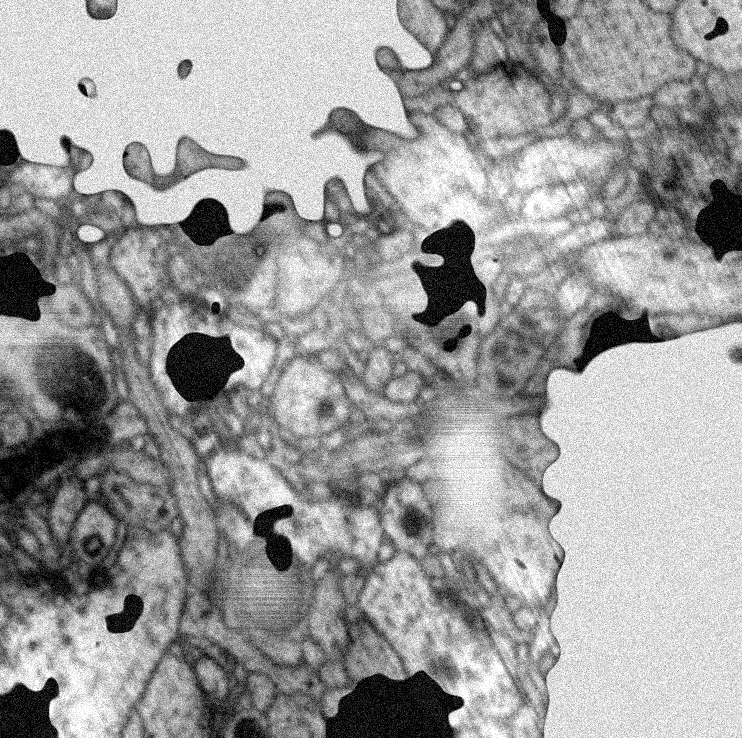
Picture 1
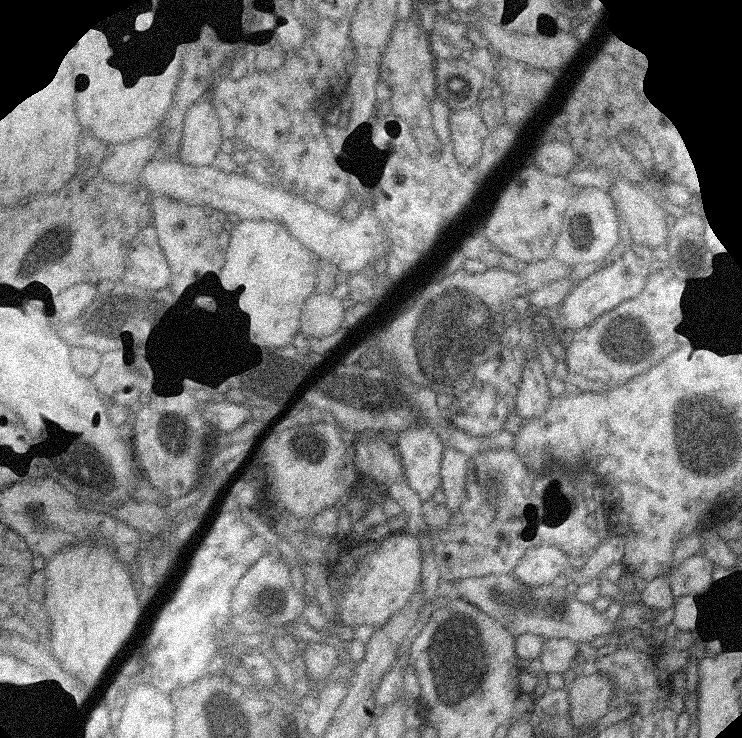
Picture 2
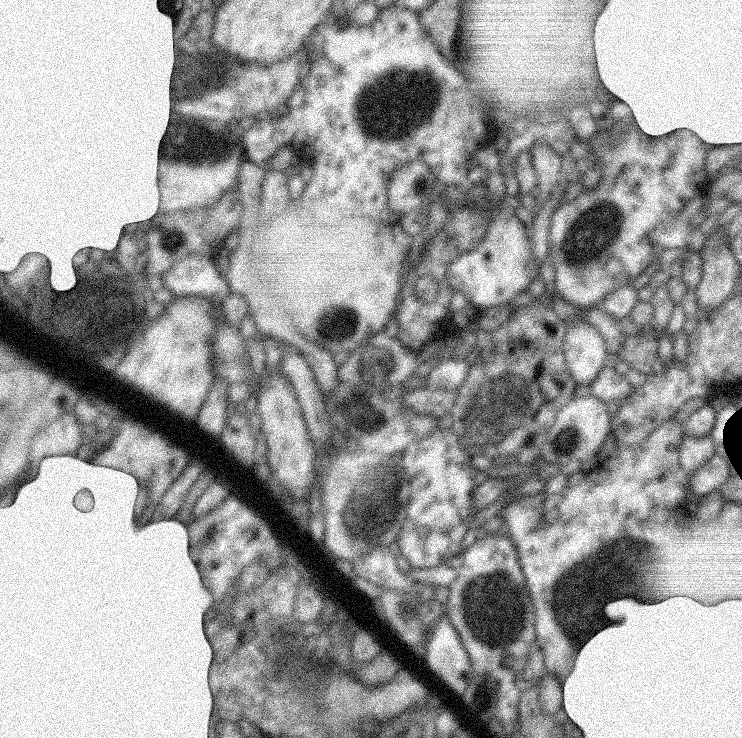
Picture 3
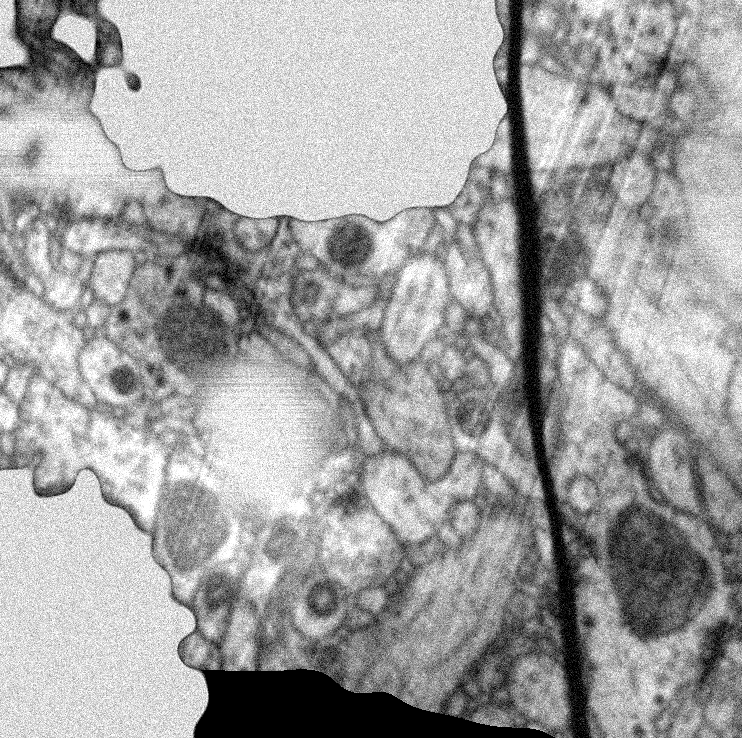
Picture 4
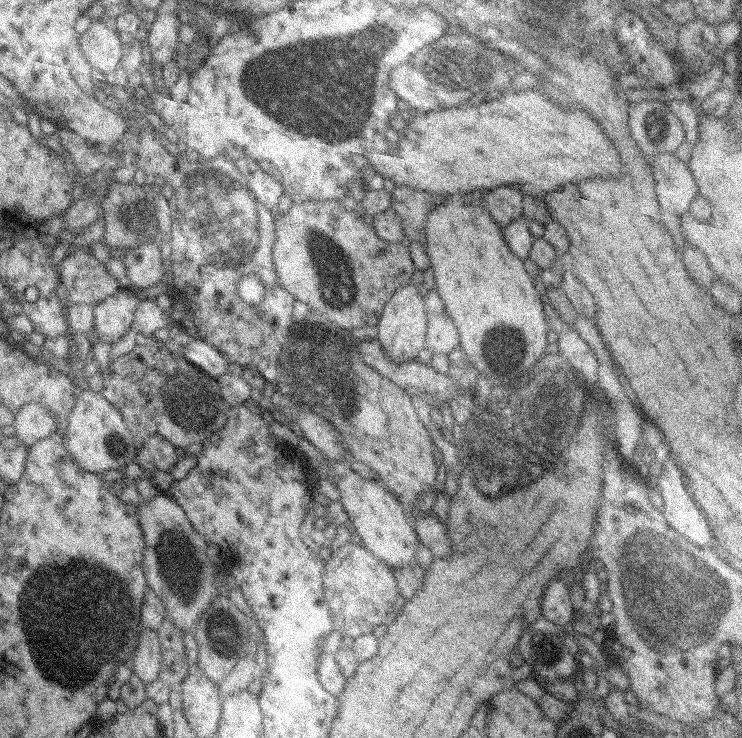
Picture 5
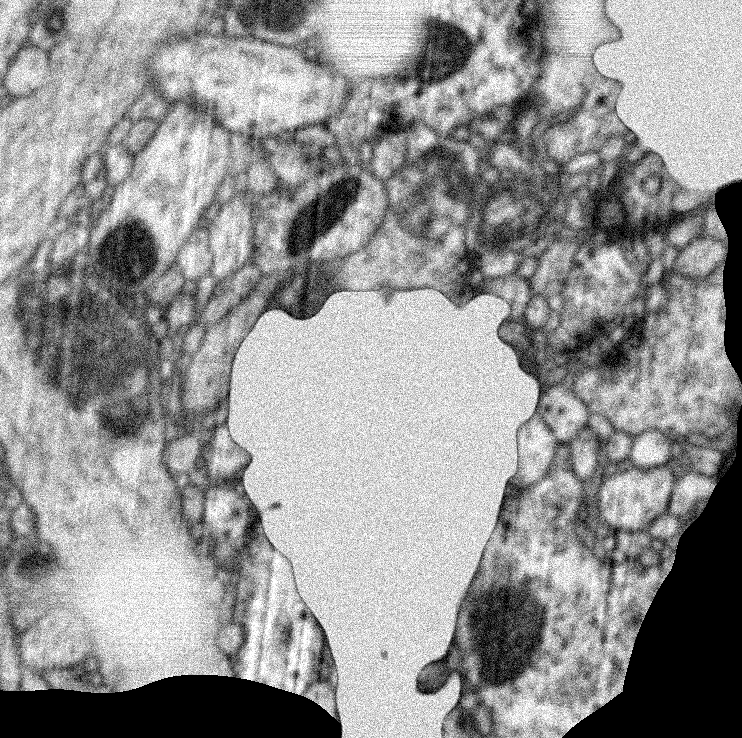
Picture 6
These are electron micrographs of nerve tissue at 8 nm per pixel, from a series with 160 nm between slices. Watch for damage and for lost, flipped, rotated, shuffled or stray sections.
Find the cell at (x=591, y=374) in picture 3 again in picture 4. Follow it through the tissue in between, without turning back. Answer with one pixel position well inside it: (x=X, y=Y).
(x=110, y=270)

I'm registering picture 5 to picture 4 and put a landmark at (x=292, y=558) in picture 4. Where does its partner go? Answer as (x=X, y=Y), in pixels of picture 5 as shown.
(x=286, y=613)

